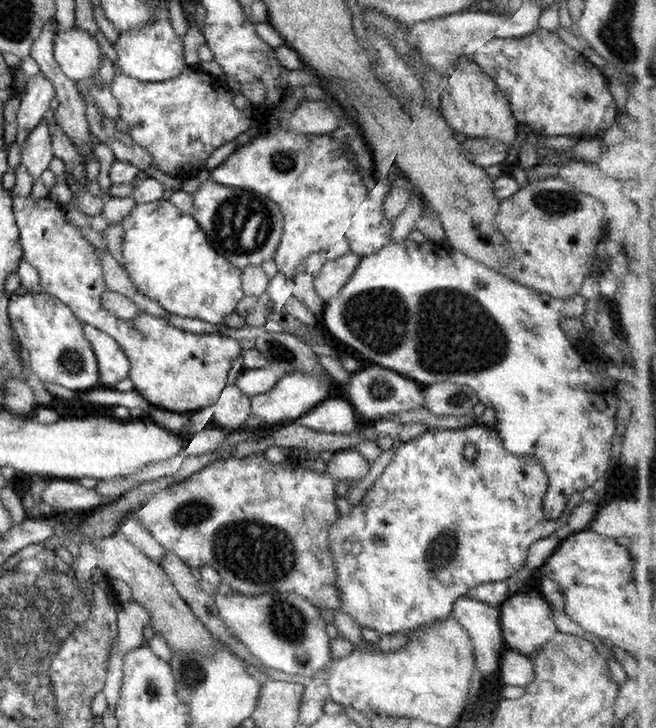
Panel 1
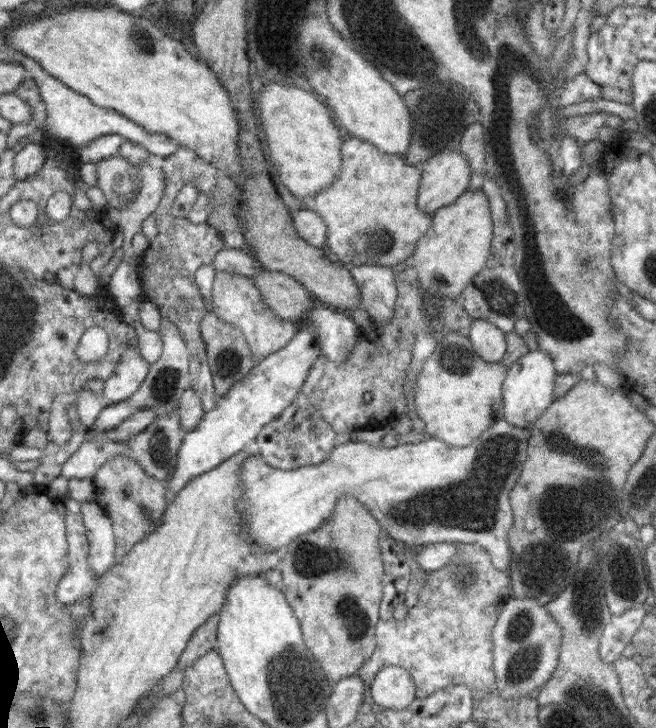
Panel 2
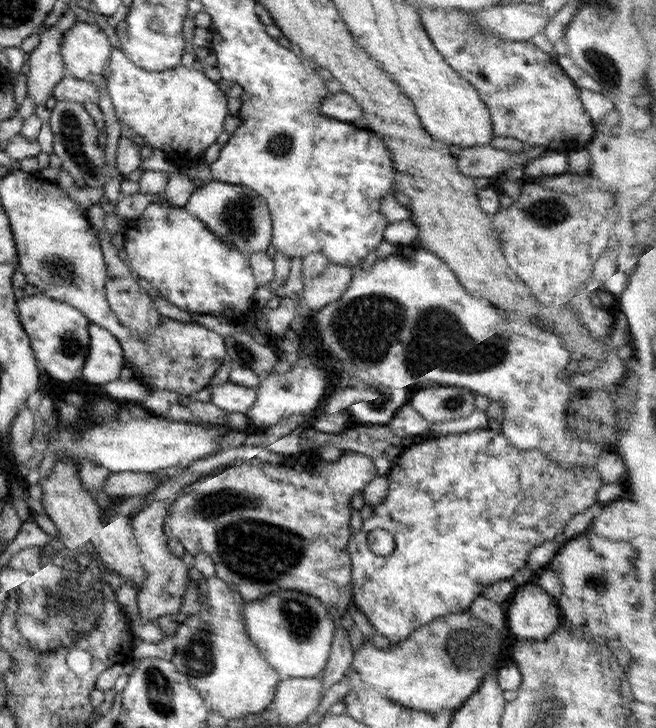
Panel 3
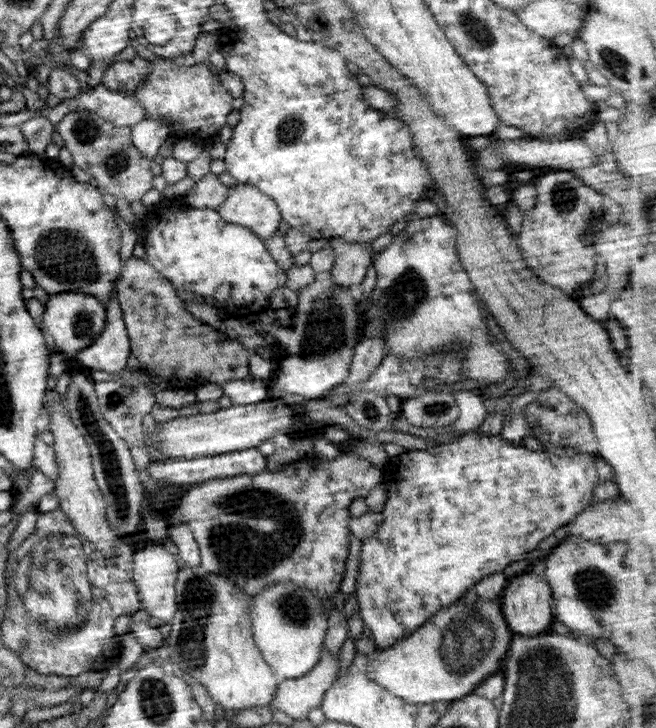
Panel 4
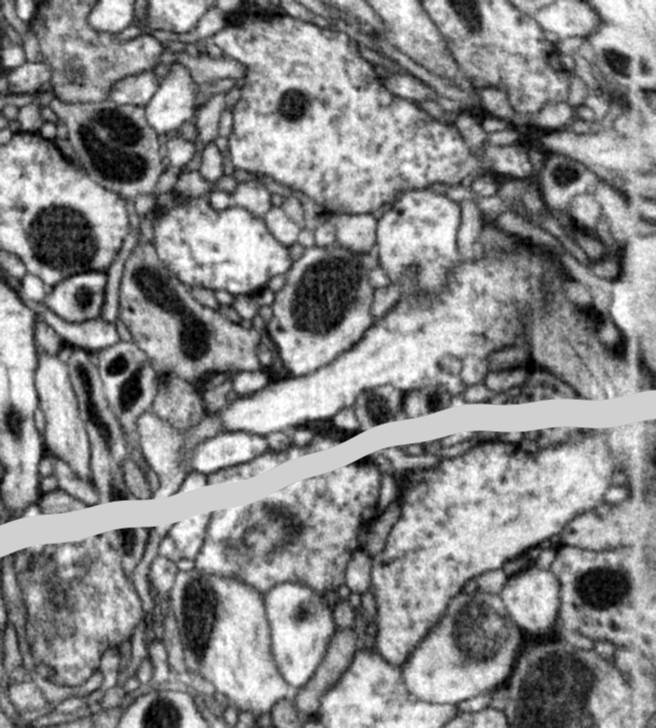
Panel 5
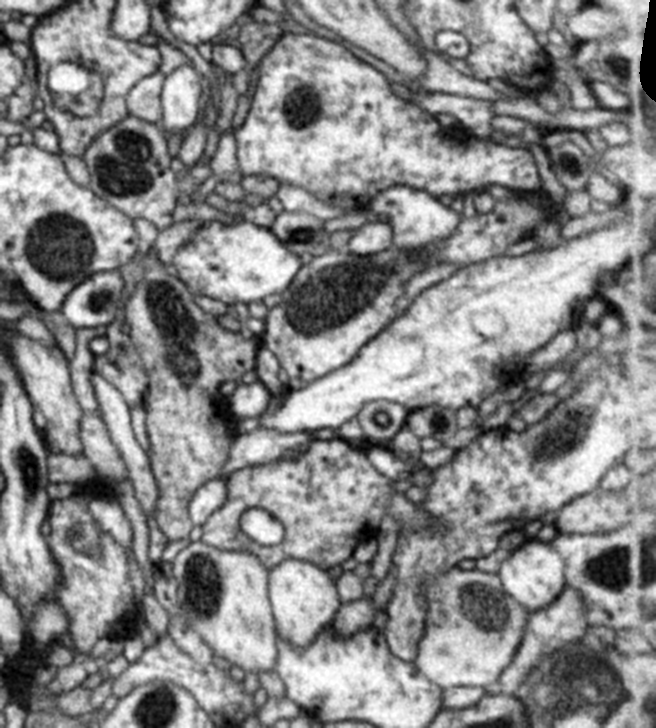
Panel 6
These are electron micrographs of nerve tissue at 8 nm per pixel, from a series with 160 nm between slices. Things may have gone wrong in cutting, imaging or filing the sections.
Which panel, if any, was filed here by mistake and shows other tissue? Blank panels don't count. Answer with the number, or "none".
2

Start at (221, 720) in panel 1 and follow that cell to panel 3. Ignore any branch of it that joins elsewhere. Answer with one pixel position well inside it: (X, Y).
(212, 649)

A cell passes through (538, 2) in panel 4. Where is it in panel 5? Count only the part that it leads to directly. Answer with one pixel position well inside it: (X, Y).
(569, 18)

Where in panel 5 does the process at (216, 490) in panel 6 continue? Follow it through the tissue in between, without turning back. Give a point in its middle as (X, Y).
(189, 533)

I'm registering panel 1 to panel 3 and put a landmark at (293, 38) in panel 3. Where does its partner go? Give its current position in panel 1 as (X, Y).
(295, 42)

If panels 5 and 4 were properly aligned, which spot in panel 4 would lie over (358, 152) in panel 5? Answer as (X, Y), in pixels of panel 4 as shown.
(360, 167)

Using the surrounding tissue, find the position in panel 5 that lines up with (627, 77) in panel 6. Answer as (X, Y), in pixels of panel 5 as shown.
(626, 73)

